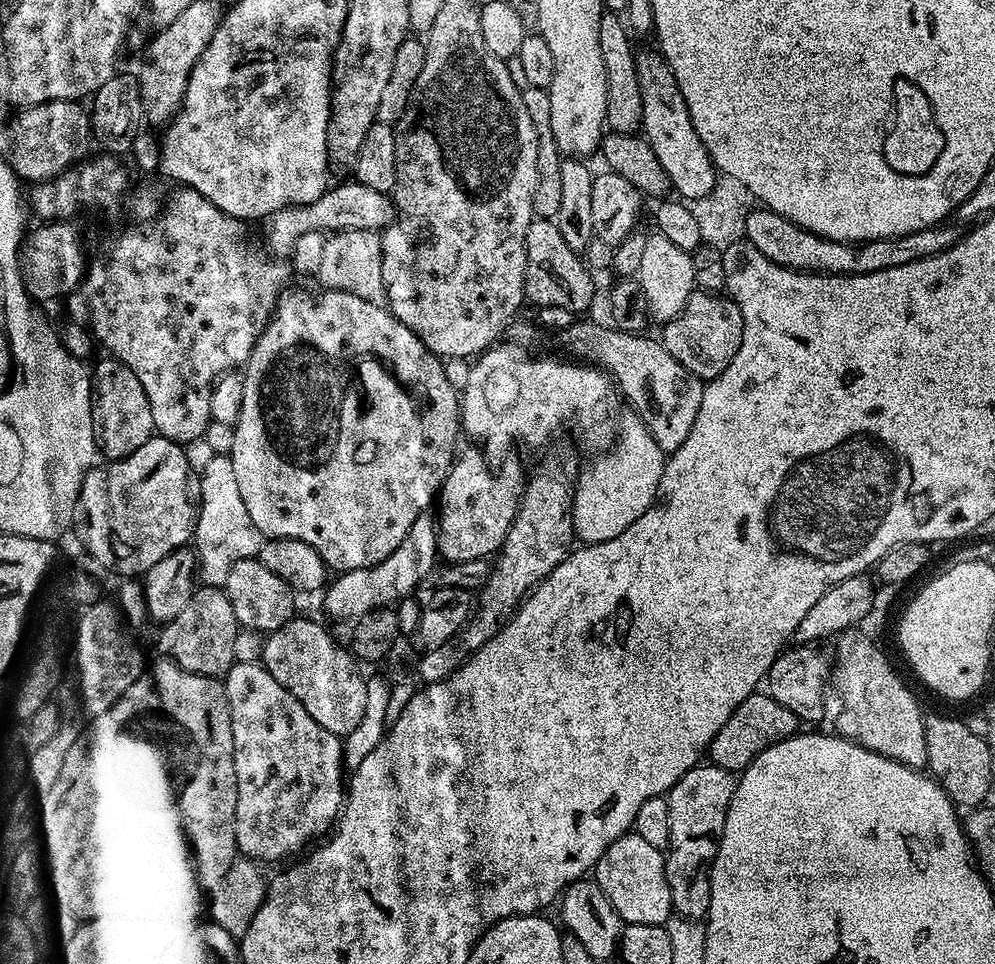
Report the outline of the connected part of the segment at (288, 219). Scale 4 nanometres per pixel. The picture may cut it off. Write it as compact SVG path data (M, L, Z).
M355 182L349 184L333 183L318 198L318 202L299 204L293 208L283 208L267 217L268 244L273 257L281 257L282 252L288 252L303 236L311 232L328 232L324 234L347 234L354 230L376 232L393 223L394 205L389 193L370 190L370 186L362 186Z

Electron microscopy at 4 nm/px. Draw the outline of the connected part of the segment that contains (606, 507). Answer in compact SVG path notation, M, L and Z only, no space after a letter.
M621 415L618 420L618 439L600 456L588 472L579 473L572 497L572 531L581 545L610 542L622 530L634 526L642 514L658 499L660 479L666 454L654 442L650 430L639 416Z

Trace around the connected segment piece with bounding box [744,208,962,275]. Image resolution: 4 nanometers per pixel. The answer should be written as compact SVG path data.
M756 208L746 215L744 236L771 261L786 268L813 274L860 275L880 269L893 269L894 266L906 265L907 262L923 260L946 251L956 244L962 235L960 230L956 231L950 225L936 225L926 230L915 231L914 234L896 236L894 239L867 240L862 244L840 243L806 231L777 212Z

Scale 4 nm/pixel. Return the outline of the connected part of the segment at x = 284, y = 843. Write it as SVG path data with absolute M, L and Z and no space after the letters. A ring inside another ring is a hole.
M237 662L223 677L222 683L234 734L234 774L238 778L234 834L239 855L257 862L295 857L295 852L307 840L323 837L337 823L342 812L346 799L344 740L330 734L326 726L318 726L318 722L306 714L306 706L302 706L302 702L298 702L298 698L274 678L274 674L267 672L263 663Z

